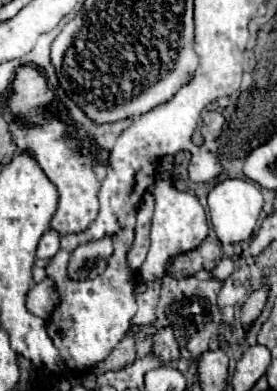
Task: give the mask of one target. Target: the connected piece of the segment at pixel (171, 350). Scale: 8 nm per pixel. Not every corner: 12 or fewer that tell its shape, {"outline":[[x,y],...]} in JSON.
{"outline":[[172,327],[154,335],[154,357],[170,363],[180,357]]}

